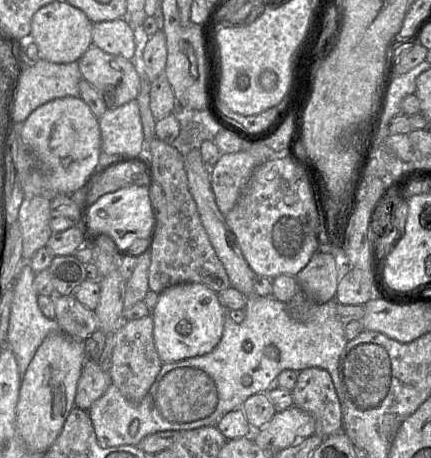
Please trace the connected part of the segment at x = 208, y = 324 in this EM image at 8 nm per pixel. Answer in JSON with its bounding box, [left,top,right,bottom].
[151,283,225,363]

